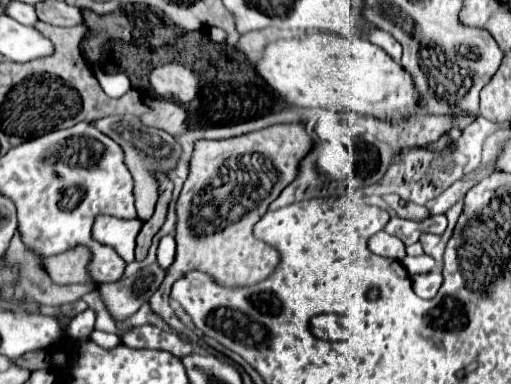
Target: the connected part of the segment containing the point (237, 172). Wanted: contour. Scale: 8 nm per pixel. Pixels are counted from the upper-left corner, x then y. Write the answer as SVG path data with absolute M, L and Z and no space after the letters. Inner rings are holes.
M305 123L271 125L221 141L195 141L189 175L177 199L177 255L167 269L163 289L169 291L173 281L191 269L209 273L225 287L243 287L267 279L279 263L279 253L271 245L253 237L253 225L265 215L265 209L285 189L285 185L297 177L299 163L313 149L313 143L313 135L307 133ZM217 175L223 181L223 217L221 223L211 223L209 183Z

